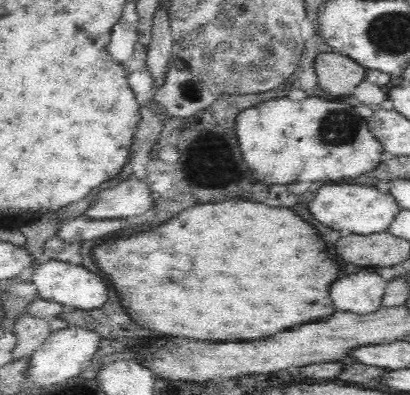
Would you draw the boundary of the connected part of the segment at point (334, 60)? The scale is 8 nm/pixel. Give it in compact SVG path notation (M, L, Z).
M320 52L314 60L317 85L329 96L350 95L366 78L366 68L347 55Z

